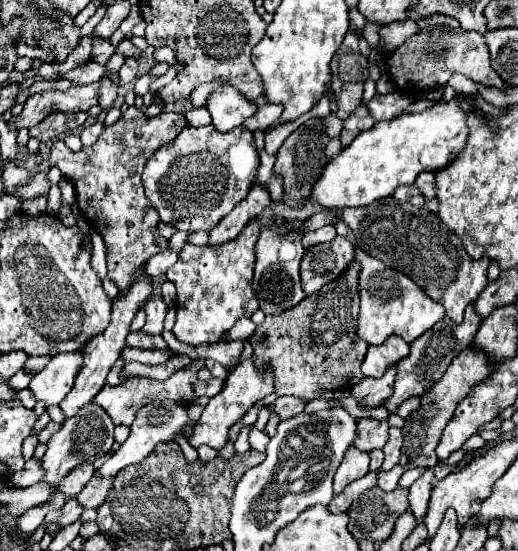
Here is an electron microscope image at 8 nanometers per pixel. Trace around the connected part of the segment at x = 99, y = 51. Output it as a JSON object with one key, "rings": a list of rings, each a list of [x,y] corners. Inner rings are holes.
{"rings":[[[92,37],[92,59],[96,63],[105,65],[114,53],[114,45],[108,39]]]}

